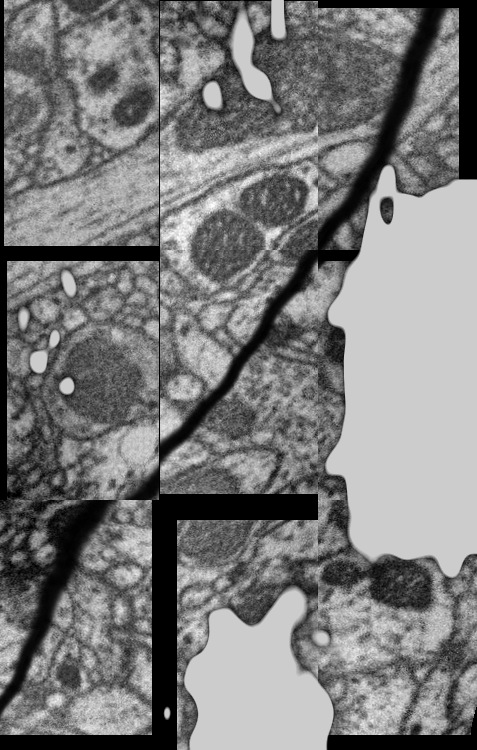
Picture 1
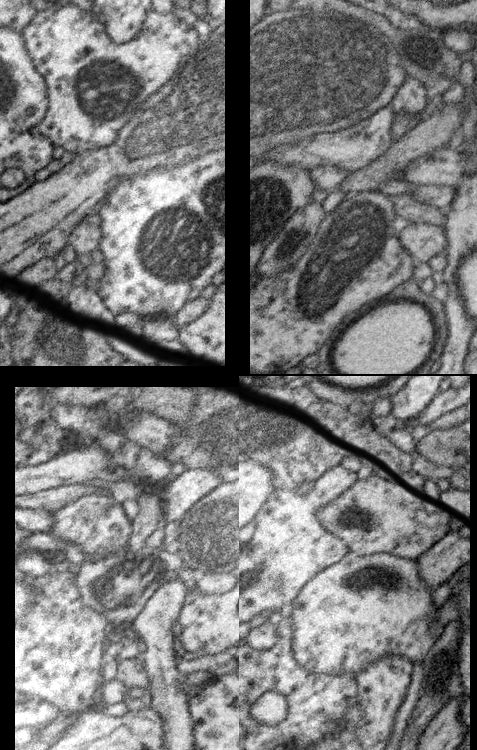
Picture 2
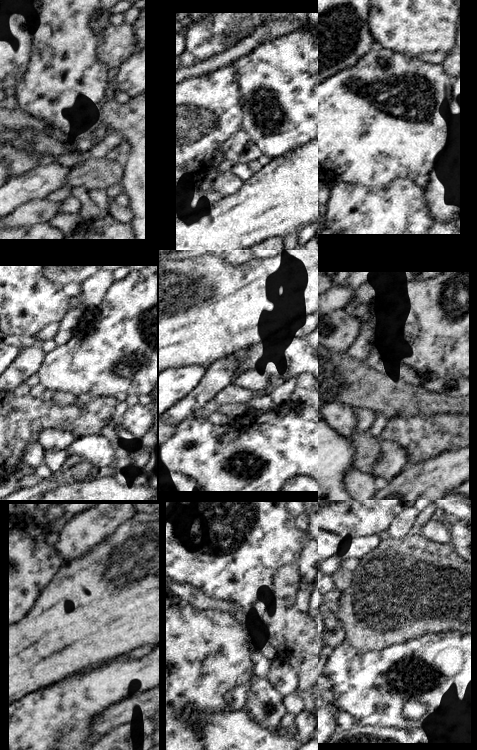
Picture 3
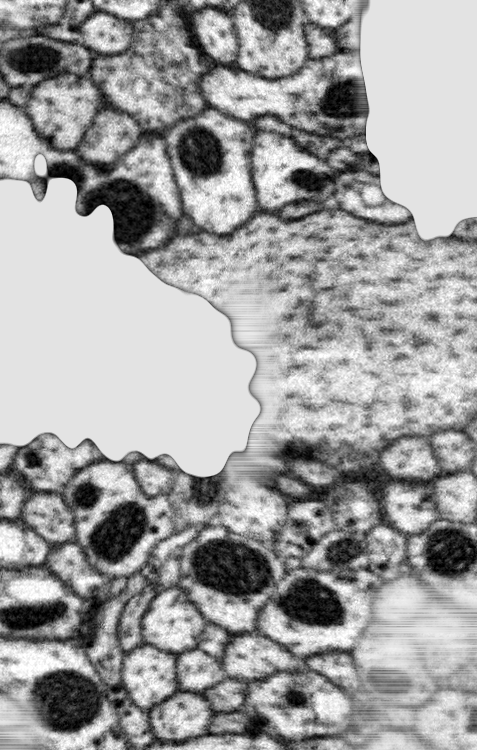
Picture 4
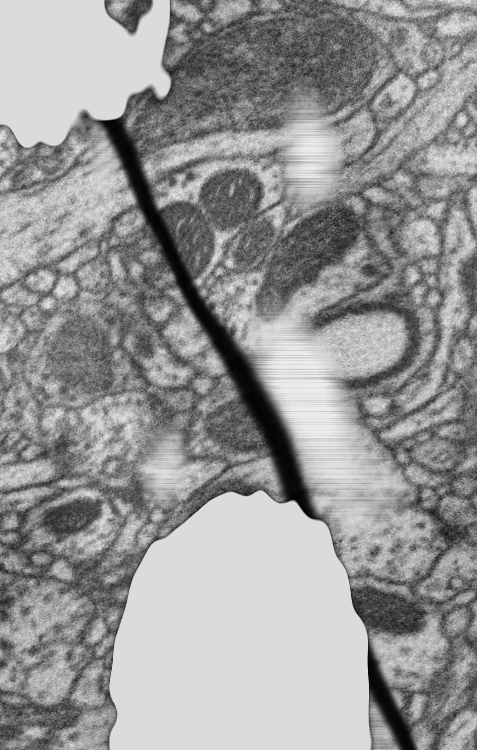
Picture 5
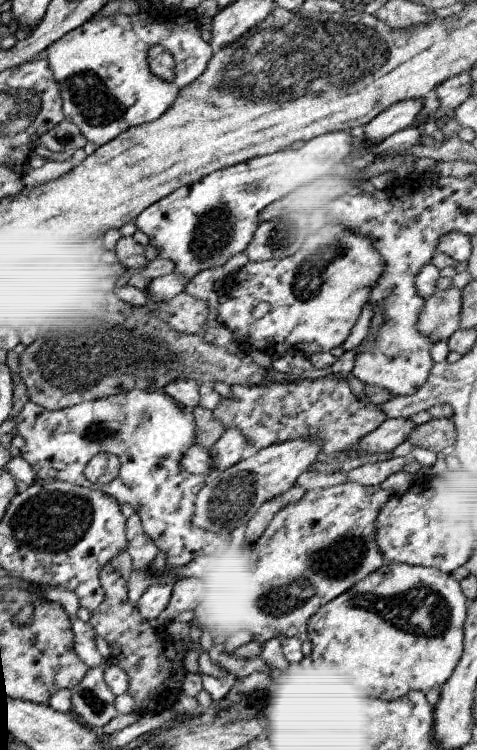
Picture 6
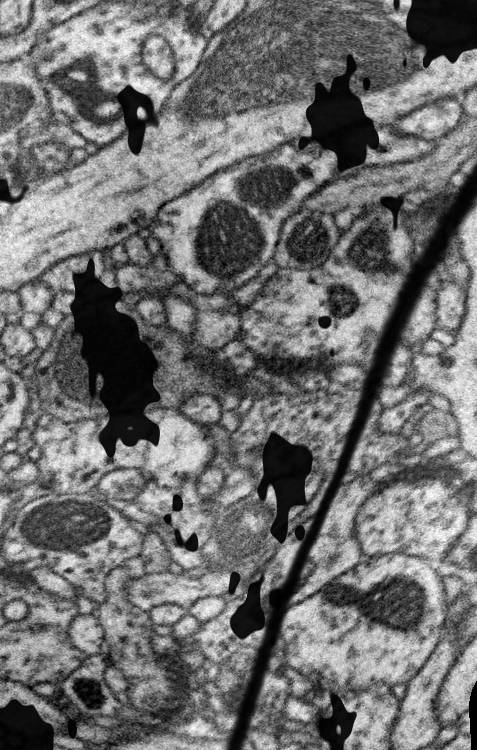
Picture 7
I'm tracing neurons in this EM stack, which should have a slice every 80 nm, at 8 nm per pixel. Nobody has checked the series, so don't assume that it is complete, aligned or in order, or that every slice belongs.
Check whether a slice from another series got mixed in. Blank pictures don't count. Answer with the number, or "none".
4

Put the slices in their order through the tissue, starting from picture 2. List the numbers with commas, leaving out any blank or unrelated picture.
2, 5, 1, 7, 6, 3

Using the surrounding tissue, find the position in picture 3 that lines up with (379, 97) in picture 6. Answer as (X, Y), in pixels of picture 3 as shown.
(219, 337)

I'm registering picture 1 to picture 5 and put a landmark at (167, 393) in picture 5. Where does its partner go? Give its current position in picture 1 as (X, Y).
(174, 403)

